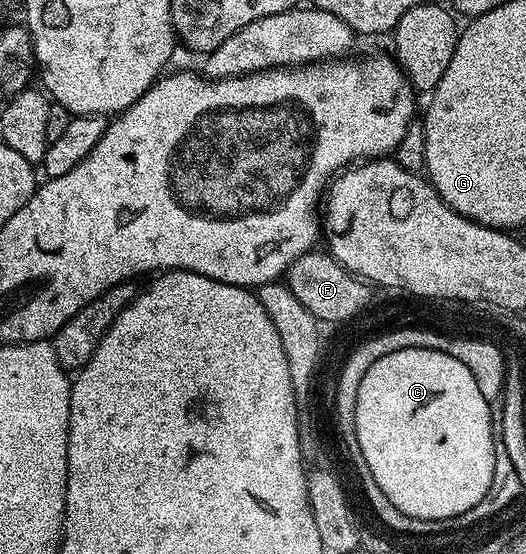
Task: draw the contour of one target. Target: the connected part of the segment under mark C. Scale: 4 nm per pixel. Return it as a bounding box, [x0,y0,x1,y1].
[357,353,494,520]

